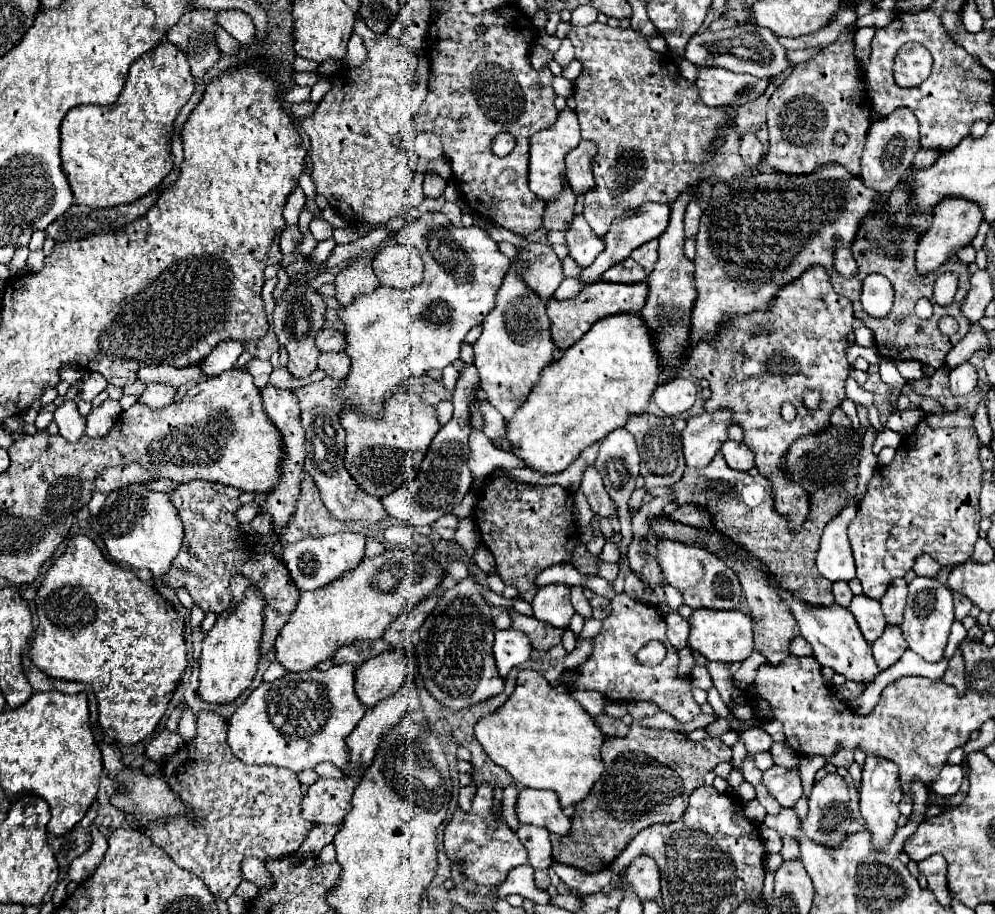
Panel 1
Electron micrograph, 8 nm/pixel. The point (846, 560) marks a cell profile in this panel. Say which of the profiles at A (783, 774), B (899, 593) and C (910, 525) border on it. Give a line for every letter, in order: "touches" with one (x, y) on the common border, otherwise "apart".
A: apart
B: apart
C: touches (849, 541)

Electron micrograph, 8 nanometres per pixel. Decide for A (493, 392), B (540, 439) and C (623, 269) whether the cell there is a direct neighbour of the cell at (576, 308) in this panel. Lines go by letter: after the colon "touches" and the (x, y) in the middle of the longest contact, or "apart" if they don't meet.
A: touches (550, 324)
B: touches (595, 323)
C: touches (622, 282)

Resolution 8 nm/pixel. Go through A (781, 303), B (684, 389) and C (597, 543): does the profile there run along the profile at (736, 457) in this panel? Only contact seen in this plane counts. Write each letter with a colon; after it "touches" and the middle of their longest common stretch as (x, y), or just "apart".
A: touches (751, 450)
B: apart
C: apart

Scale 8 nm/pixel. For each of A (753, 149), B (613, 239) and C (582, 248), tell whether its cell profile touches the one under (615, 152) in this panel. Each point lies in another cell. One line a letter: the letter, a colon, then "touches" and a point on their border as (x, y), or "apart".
A: touches (746, 163)
B: touches (635, 209)
C: touches (591, 227)

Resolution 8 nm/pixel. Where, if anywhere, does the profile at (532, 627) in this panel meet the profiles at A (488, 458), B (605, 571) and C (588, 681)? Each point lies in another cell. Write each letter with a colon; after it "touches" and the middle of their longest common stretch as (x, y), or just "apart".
A: apart
B: apart
C: apart

